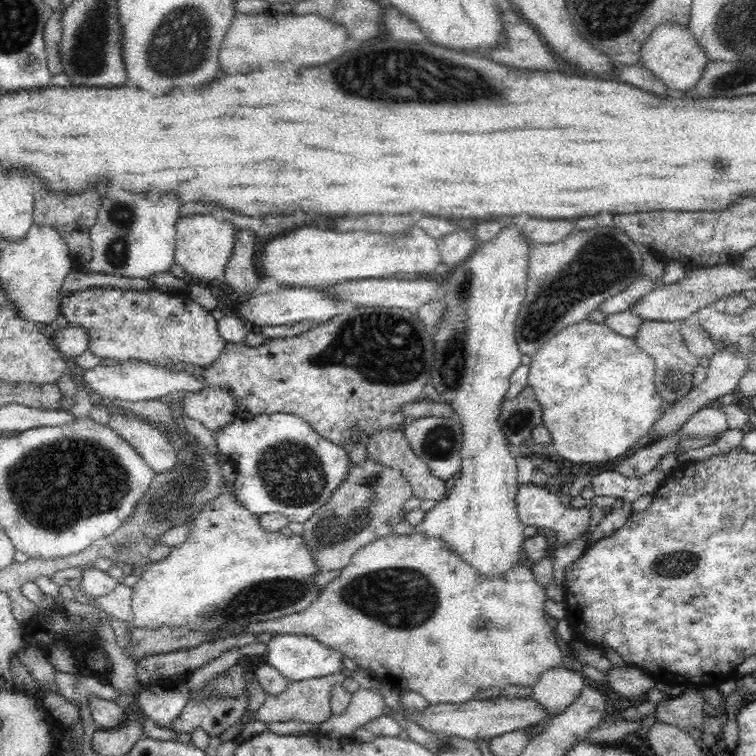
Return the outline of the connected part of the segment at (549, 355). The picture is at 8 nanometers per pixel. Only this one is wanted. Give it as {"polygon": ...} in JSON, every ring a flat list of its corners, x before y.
{"polygon":[[587,320,582,321,579,324,566,326,566,328,557,332,548,340,548,342,531,357,528,385,530,389,532,389,533,395,540,407,541,424,544,425,544,428,546,428,548,434,551,436,550,445,556,451,559,460,566,460,566,462,572,462,572,464,602,464,610,460,616,461,620,456,626,454,638,441,642,441,650,435,655,422,658,422,658,419,662,418,669,408,669,402,664,400,656,389,654,381,655,368,655,362,652,360,652,357,648,356,643,350,640,350,632,337,620,336,619,333,612,332,611,329,604,324,593,324]]}

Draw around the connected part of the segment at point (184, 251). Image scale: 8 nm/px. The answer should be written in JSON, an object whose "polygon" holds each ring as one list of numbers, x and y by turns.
{"polygon":[[216,212,208,215,190,215,176,220,176,263,182,266,192,282,222,279,233,255,240,230,226,218,214,218,214,214]]}

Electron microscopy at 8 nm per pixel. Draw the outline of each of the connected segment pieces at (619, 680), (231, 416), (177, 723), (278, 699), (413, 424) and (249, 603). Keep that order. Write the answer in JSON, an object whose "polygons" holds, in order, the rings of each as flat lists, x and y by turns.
{"polygons":[[[629,665,628,668,614,668,606,674,611,689,633,704,655,687,656,681,645,670]],[[206,387,199,397,186,393,181,402,183,416,196,420,197,424,202,424,206,430,210,430,212,435,216,434,218,429,233,424,237,417,236,402,231,398,231,394,216,387]],[[202,698,190,699,182,708,182,712,168,724,168,730,176,733,192,735,199,729,209,739,218,739,228,728,235,726,242,718,247,706,246,698]],[[338,672,325,677,291,682,282,694,266,694,264,704,260,707,257,717,252,720,264,721,268,725,288,721,322,724,331,718,332,688,340,684,342,680,343,675]],[[426,416,411,419,403,430,410,450,421,458,434,476,450,483,461,469,461,450,463,446,462,426,454,417]],[[219,492,188,525,188,540,173,547,167,558,150,563,132,585,129,620,134,628,188,628,195,632,211,632,206,641,213,644,246,633,248,624,302,612,320,594,312,581,312,575,319,569,315,568,310,548,302,544,298,535,286,540,282,534,264,532,258,527,258,517,239,503,234,492]]]}

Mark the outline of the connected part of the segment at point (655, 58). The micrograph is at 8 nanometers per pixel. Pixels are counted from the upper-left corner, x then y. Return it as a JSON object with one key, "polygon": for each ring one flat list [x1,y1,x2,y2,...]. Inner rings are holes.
{"polygon":[[671,21,652,30,652,35,642,45,639,58,639,64,674,90,690,90,700,80,709,61,688,27,671,24]]}

